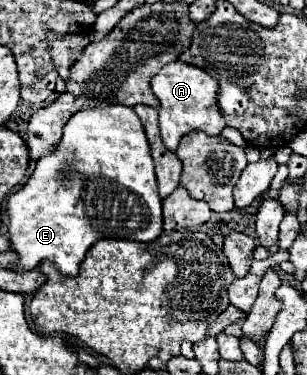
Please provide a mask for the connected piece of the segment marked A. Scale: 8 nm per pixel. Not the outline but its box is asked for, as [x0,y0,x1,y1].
[150,60,224,150]

